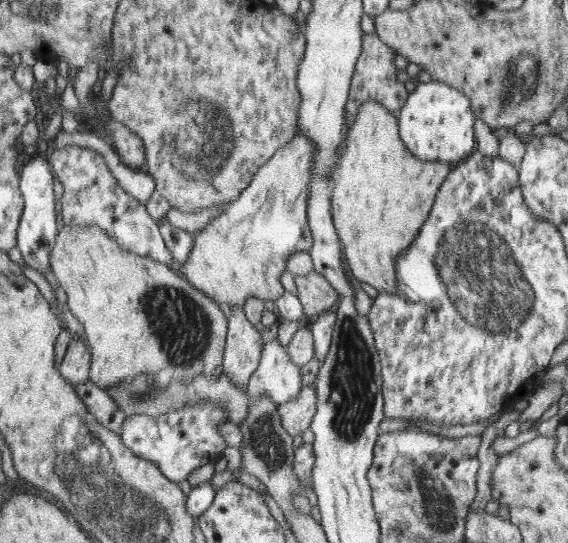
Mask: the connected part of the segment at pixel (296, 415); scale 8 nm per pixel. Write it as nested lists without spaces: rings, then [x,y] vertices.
[[[313,385],[303,387],[294,400],[278,405],[282,426],[291,436],[301,436],[314,421],[317,410],[318,394]]]

